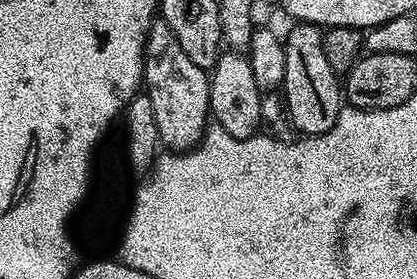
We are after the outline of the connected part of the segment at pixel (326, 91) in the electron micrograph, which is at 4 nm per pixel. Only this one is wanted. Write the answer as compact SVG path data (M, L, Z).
M295 22L285 33L285 74L281 85L283 100L287 103L287 116L296 128L296 133L303 136L325 134L339 117L340 108L344 107L345 96L341 91L340 77L335 73L325 58L323 45L324 29L317 24Z

